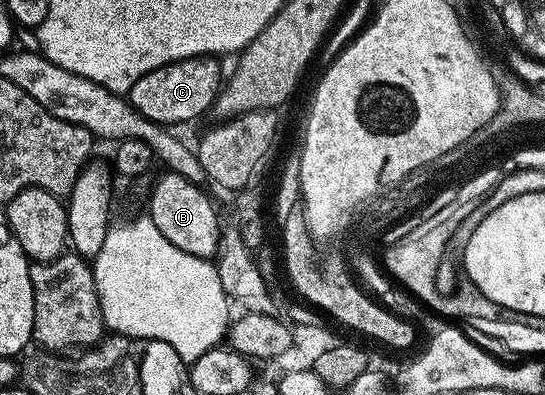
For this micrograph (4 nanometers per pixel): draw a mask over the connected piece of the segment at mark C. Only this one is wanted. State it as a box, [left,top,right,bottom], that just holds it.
[127,57,221,127]

